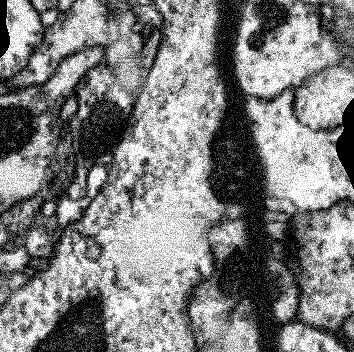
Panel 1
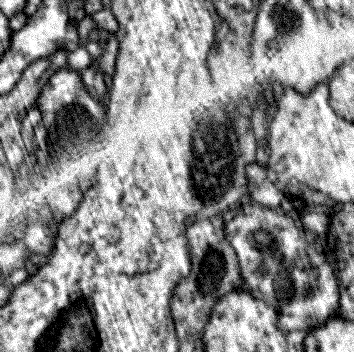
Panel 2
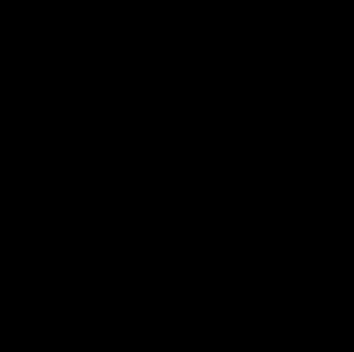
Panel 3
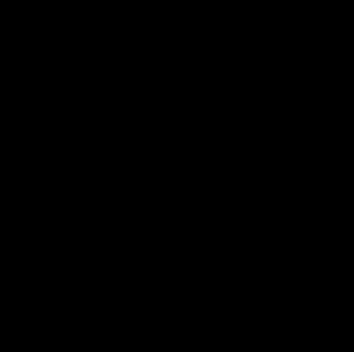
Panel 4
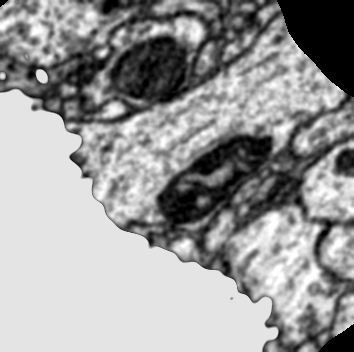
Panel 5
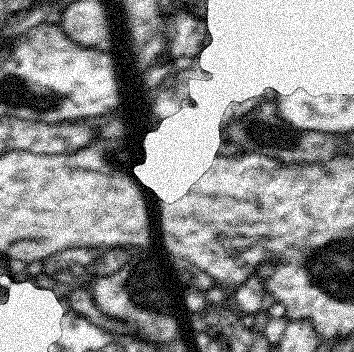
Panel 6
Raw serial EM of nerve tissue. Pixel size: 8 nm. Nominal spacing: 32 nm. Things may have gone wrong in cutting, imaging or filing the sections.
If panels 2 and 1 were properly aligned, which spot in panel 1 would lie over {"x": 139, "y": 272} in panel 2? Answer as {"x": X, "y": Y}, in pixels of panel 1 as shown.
{"x": 153, "y": 276}

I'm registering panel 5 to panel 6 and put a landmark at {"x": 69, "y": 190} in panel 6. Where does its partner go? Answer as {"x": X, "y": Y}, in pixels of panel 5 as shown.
{"x": 280, "y": 98}

